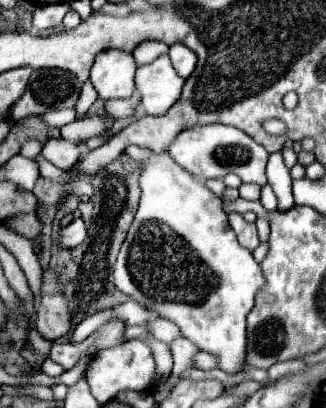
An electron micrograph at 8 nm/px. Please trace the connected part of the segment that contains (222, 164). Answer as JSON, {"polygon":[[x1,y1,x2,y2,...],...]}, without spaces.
{"polygon":[[194,125,190,129,184,129,178,133,178,137,168,147,170,157,198,177,198,171,204,179,222,179,226,173,236,173,244,183,266,183,266,161,268,151,256,143,252,137,248,137,244,131,232,127,232,125]]}

